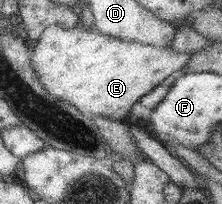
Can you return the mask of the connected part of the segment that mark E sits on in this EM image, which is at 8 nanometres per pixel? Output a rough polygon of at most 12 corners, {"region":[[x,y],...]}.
{"region":[[52,25],[31,64],[54,99],[123,120],[190,54]]}

